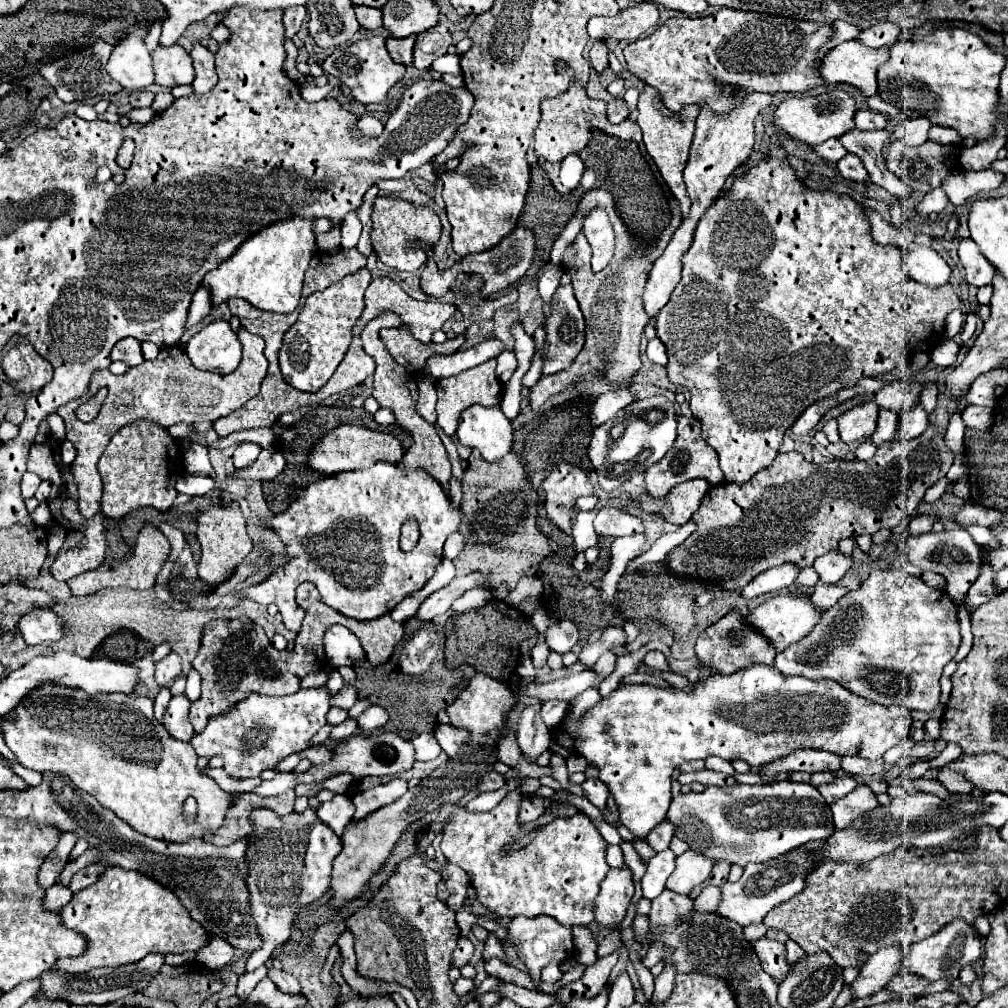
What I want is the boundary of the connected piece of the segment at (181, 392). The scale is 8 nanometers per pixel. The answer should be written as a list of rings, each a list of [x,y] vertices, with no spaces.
[[[239,328],[239,340],[243,346],[243,360],[241,366],[229,376],[217,376],[213,372],[201,372],[193,368],[189,356],[185,356],[185,352],[177,344],[177,346],[161,348],[155,360],[143,362],[131,368],[123,376],[115,376],[109,370],[97,370],[89,386],[103,384],[109,388],[109,394],[99,410],[99,416],[93,422],[85,424],[79,418],[75,418],[77,400],[71,400],[69,404],[57,410],[57,414],[65,420],[67,440],[71,440],[77,448],[77,458],[71,464],[71,472],[79,488],[79,512],[83,518],[93,518],[99,512],[103,484],[97,470],[97,462],[109,440],[123,426],[135,424],[139,420],[149,420],[161,428],[171,428],[175,424],[215,422],[227,416],[229,412],[241,408],[247,400],[251,400],[259,392],[259,386],[267,374],[263,338],[247,332],[245,328]]]

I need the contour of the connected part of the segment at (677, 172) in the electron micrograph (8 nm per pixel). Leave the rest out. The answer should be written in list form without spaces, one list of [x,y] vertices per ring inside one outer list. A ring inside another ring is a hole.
[[[645,86],[645,90],[641,92],[639,96],[639,104],[637,104],[637,110],[639,110],[639,116],[637,116],[637,124],[643,132],[643,142],[645,142],[645,150],[647,154],[653,158],[653,162],[657,164],[659,172],[661,172],[661,178],[667,182],[671,194],[675,196],[675,200],[679,200],[679,210],[681,210],[681,218],[685,218],[689,214],[689,198],[685,194],[685,184],[683,184],[683,168],[685,168],[685,162],[687,162],[687,156],[689,156],[689,146],[691,146],[691,140],[693,140],[693,132],[695,132],[695,120],[697,120],[697,114],[699,114],[699,108],[685,108],[685,112],[677,114],[677,116],[663,116],[661,110],[657,108],[657,104],[661,104],[661,98],[659,94],[655,92],[655,88],[651,86]]]

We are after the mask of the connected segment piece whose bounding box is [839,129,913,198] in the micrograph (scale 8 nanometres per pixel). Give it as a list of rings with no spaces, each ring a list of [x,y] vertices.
[[[853,129],[839,138],[839,142],[846,150],[861,158],[861,162],[865,164],[871,176],[871,182],[885,188],[889,194],[897,198],[909,198],[913,190],[885,168],[883,144],[887,144],[889,140],[891,136],[885,130],[861,132],[861,130]]]

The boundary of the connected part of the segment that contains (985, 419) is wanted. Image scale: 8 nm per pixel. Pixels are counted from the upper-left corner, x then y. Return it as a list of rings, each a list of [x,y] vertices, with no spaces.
[[[967,406],[961,414],[965,428],[977,428],[977,430],[987,430],[994,424],[994,414],[991,408],[983,406]]]

